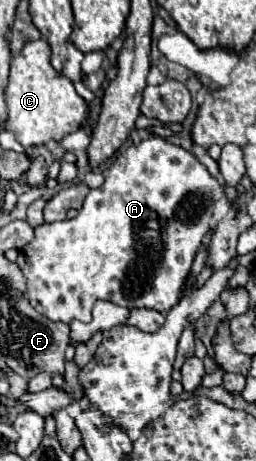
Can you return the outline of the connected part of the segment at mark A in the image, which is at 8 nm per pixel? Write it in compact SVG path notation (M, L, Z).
M150 136L116 156L100 188L90 190L76 218L40 224L34 238L18 252L16 264L28 280L28 300L46 318L70 324L72 320L90 322L96 300L108 300L124 308L152 308L168 312L186 288L190 268L204 236L214 224L214 204L224 196L220 184L206 166L188 150Z

